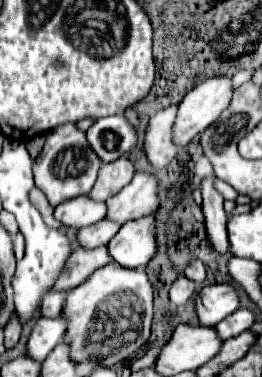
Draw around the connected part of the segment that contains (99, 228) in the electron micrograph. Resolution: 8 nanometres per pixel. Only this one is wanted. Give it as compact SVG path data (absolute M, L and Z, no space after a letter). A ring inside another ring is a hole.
M101 220L101 222L93 224L93 226L81 228L77 232L77 242L79 242L81 248L87 248L87 250L97 248L97 246L105 246L113 238L113 234L117 232L117 228L119 226L113 224L111 220Z

